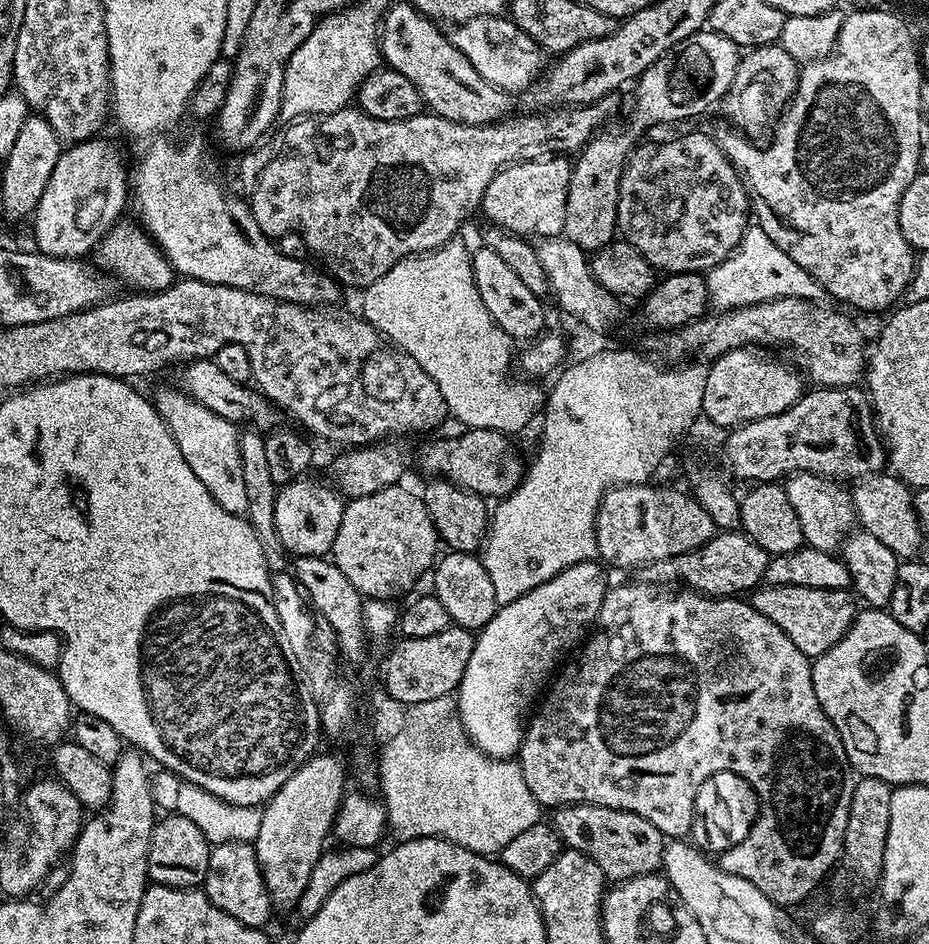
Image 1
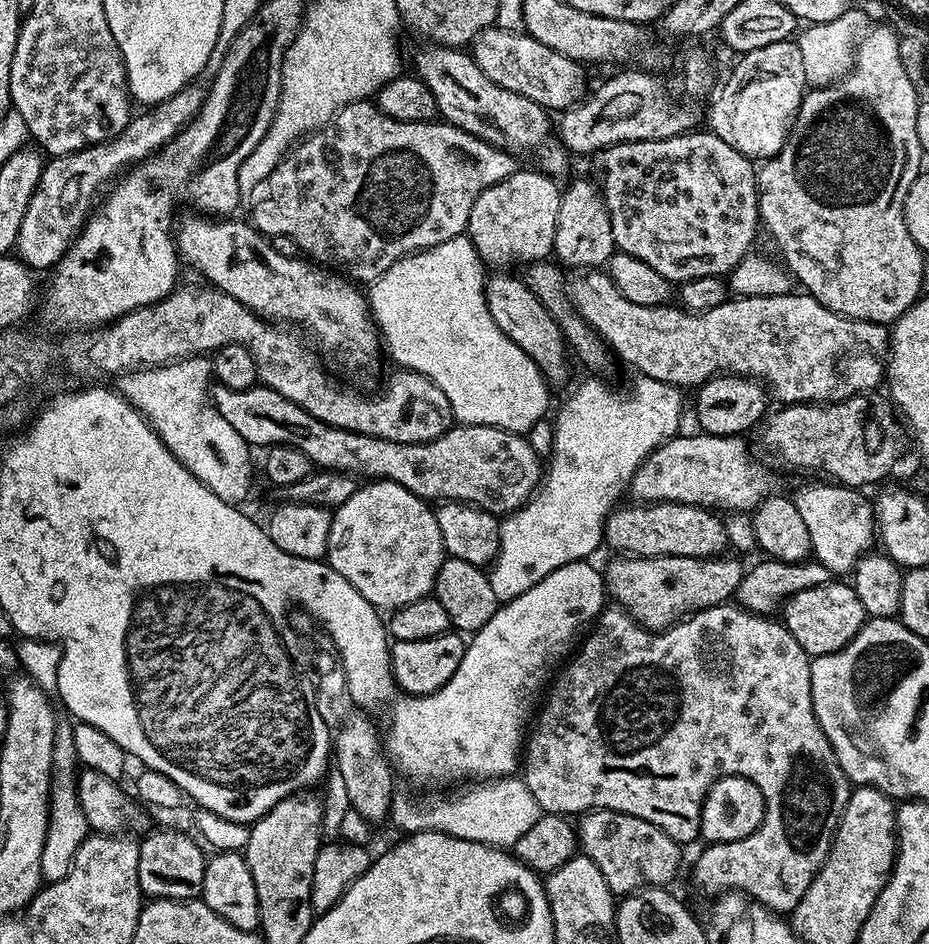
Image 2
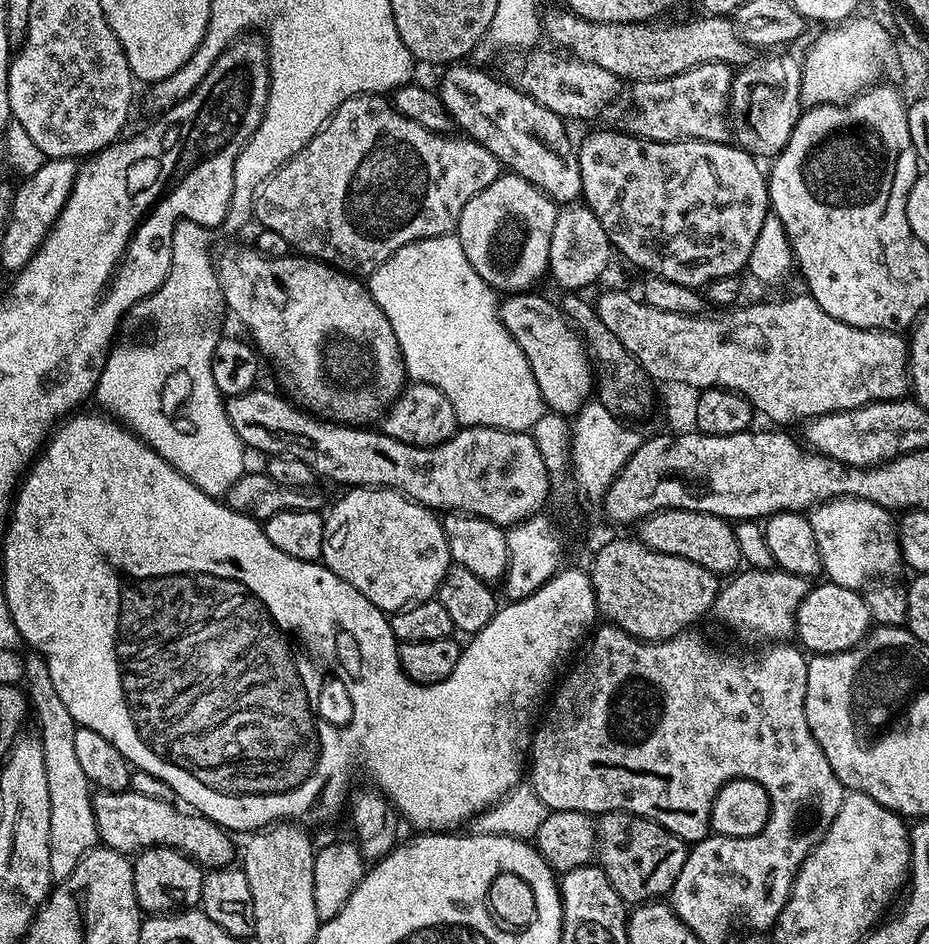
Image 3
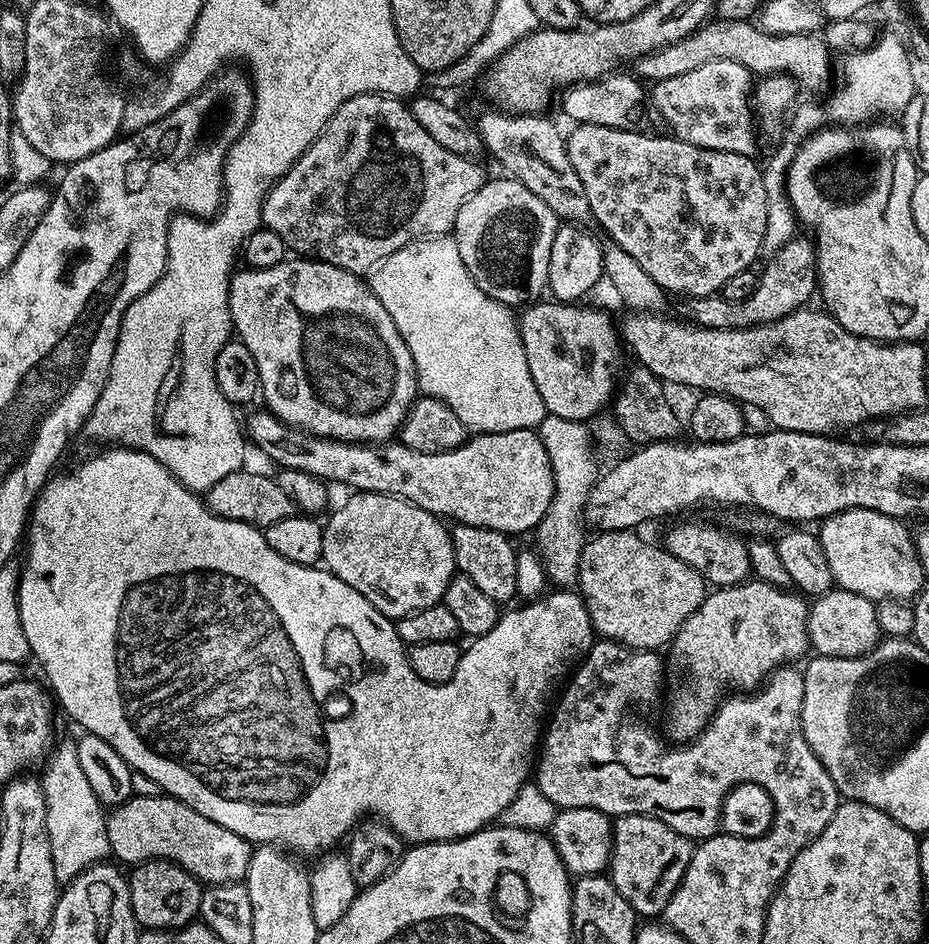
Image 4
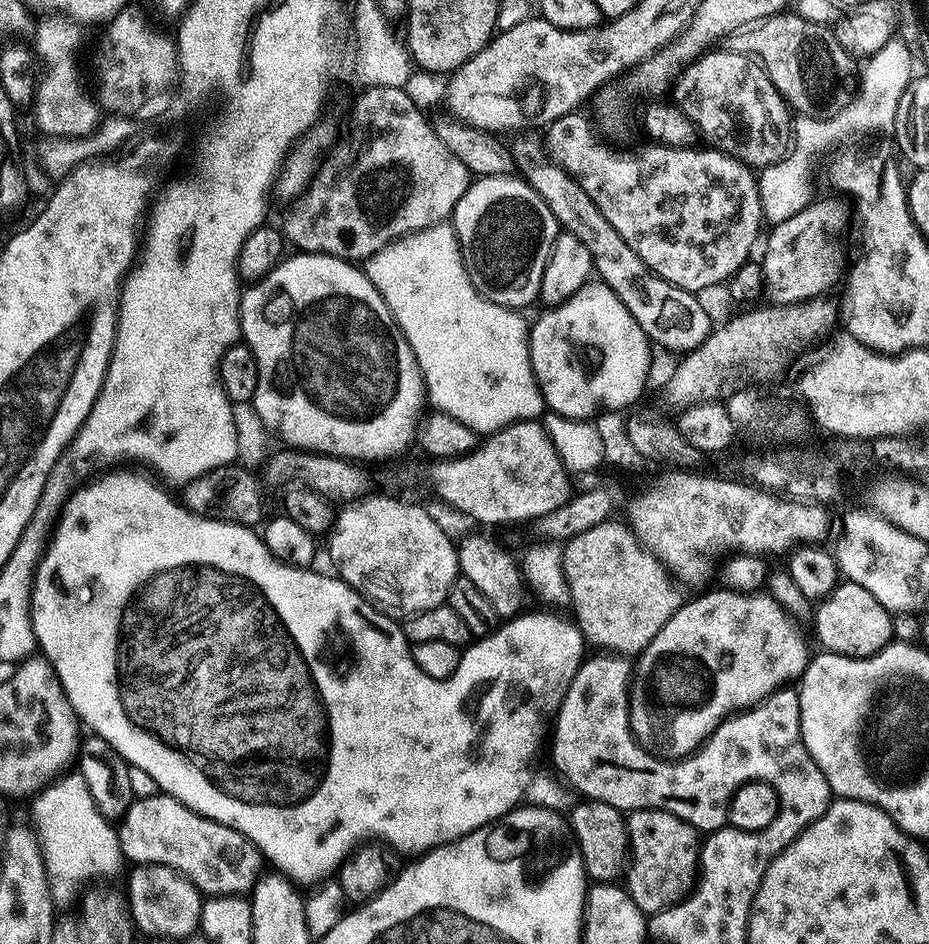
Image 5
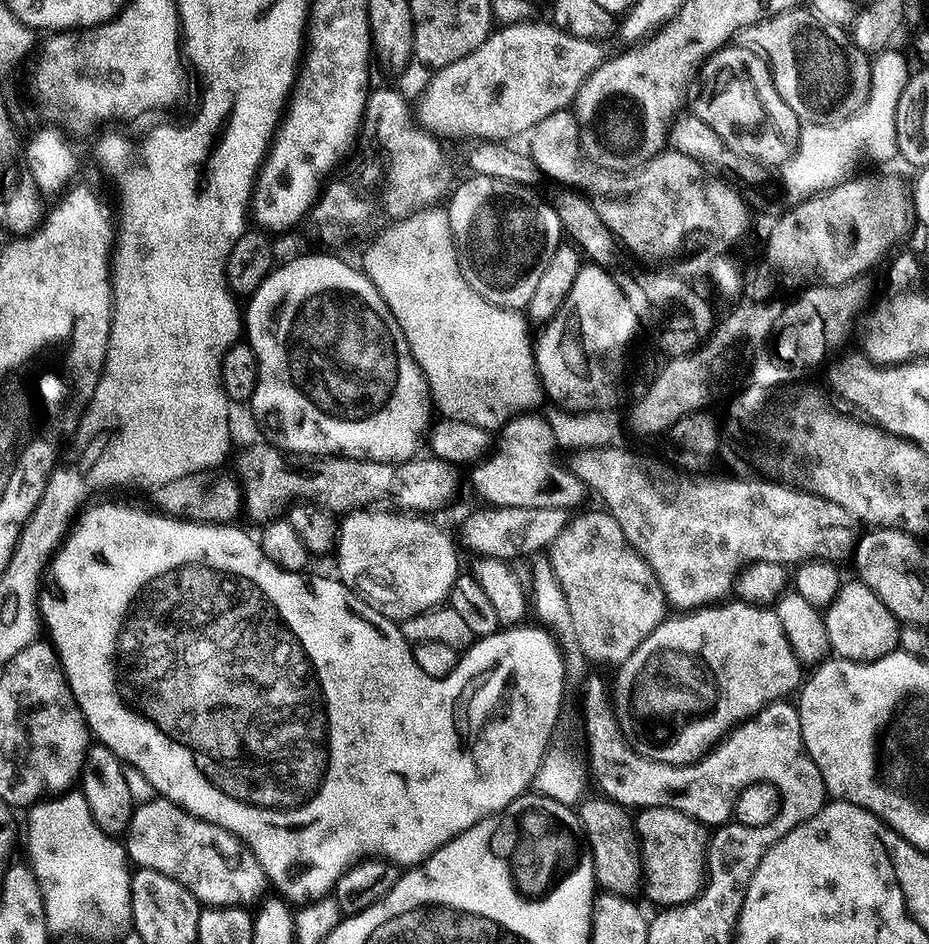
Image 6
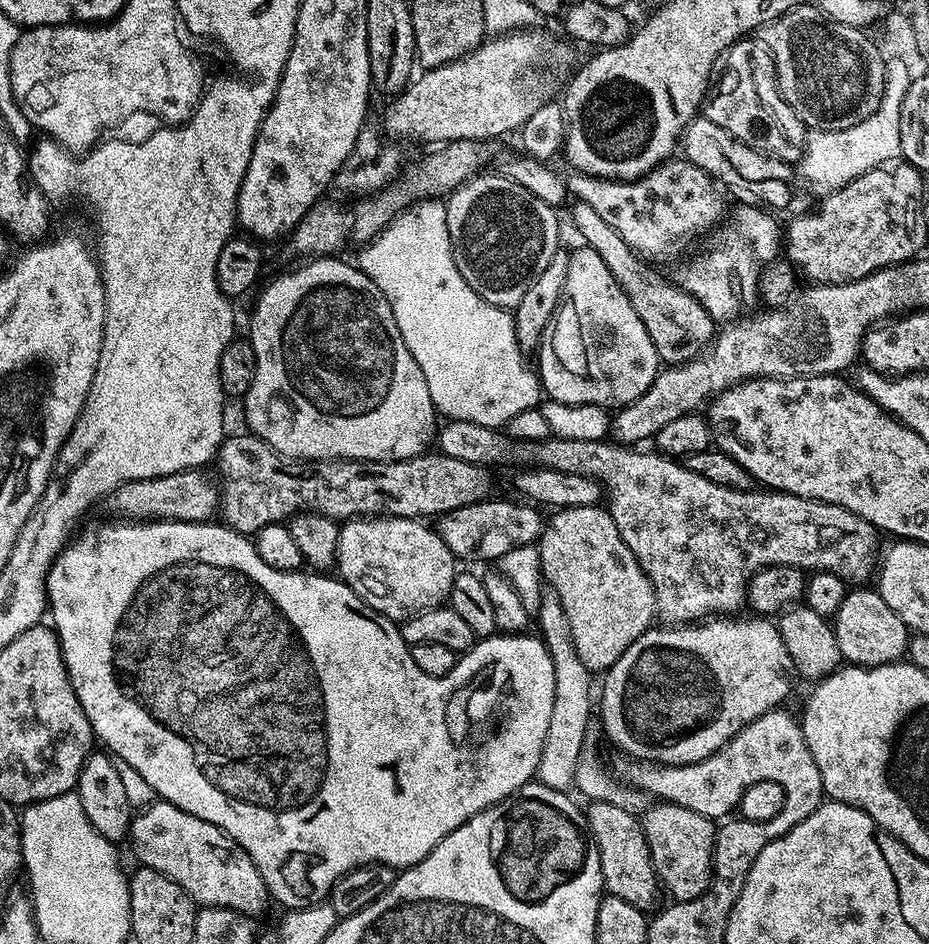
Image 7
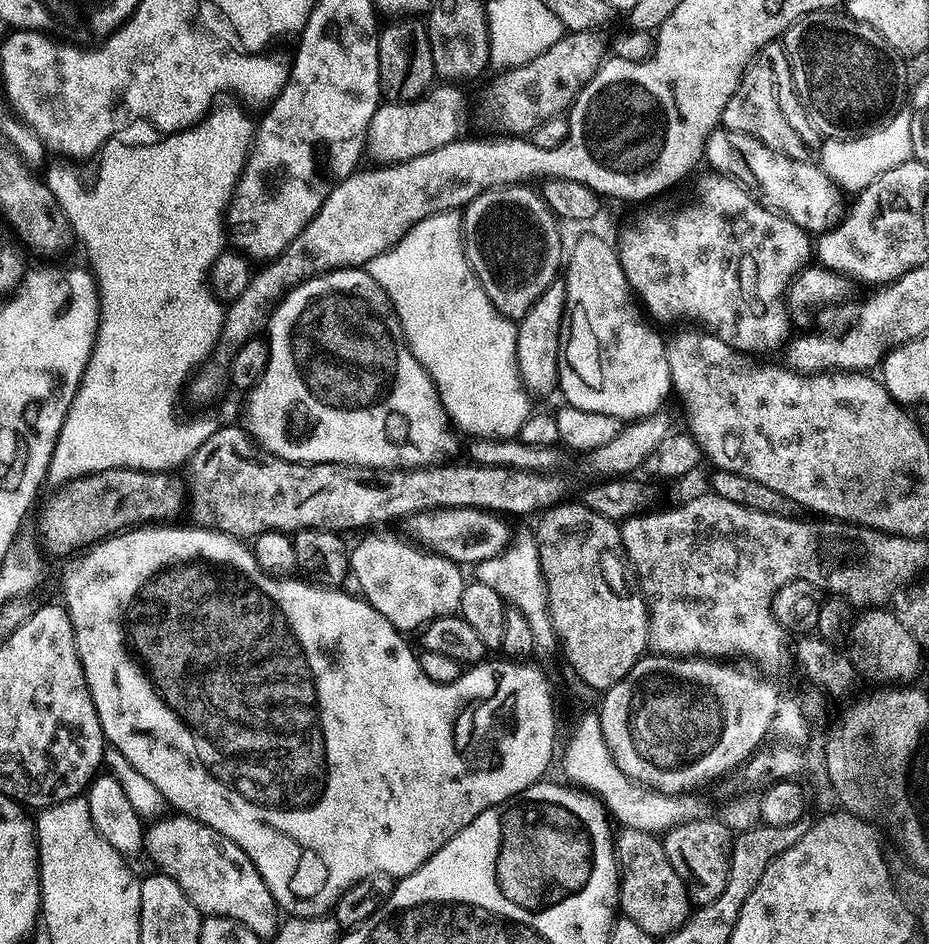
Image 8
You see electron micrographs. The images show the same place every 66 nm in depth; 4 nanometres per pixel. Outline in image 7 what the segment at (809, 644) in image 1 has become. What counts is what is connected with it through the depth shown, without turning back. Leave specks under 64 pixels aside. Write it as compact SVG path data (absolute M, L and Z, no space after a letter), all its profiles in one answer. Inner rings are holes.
M856 588L839 601L834 619L834 631L841 657L849 665L862 668L878 668L883 664L895 664L905 659L910 639L910 629L883 601L876 590Z

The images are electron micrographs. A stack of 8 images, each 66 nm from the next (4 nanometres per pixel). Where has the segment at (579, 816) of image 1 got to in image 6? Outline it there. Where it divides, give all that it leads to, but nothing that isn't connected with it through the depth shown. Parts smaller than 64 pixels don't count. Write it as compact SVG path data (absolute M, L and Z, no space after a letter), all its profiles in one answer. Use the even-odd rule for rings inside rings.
M641 808L634 816L634 831L640 850L642 892L661 909L689 904L706 883L709 833L705 825L669 808Z

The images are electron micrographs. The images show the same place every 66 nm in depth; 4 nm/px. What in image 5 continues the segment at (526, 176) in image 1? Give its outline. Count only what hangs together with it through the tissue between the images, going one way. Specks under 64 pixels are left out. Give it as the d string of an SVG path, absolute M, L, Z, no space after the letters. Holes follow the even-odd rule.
M516 174L475 177L469 183L466 194L462 194L458 206L453 210L450 223L456 230L456 240L460 243L460 253L464 259L464 265L468 271L470 282L474 282L476 289L485 298L495 304L501 304L507 308L515 308L517 310L524 310L527 304L537 303L540 287L542 286L542 274L546 270L546 262L550 258L550 250L556 241L558 228L548 217L546 202L542 202L542 198L523 178ZM494 215L504 215L505 217L502 222L497 219L491 220ZM524 215L540 217L537 218L536 224L529 224ZM517 224L520 225L518 228L516 228ZM527 247L531 247L531 251L528 254L525 253ZM504 249L507 249L510 253L515 249L521 251L517 256L500 256L497 260L494 260L494 253L497 251L502 253ZM484 251L489 251L491 256L486 259Z

